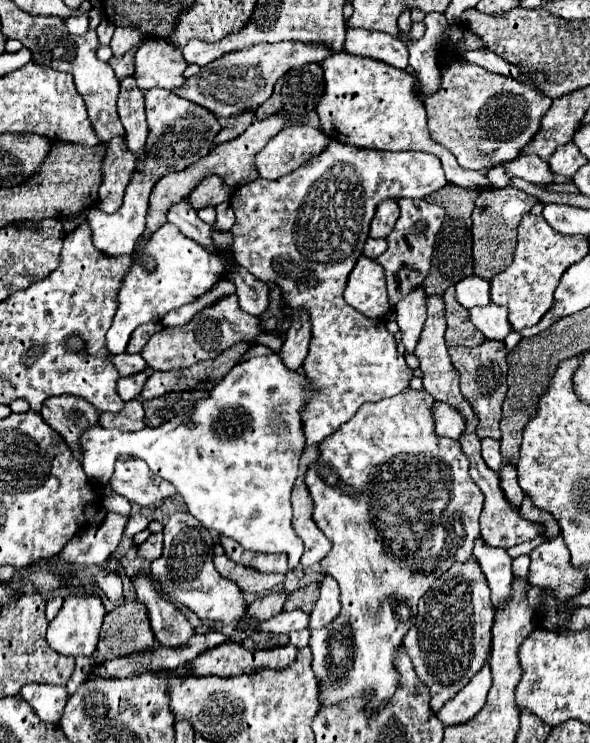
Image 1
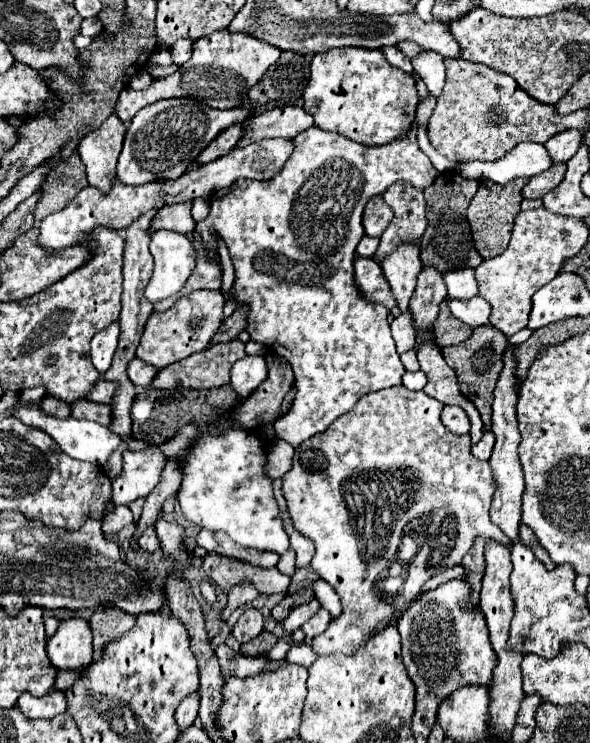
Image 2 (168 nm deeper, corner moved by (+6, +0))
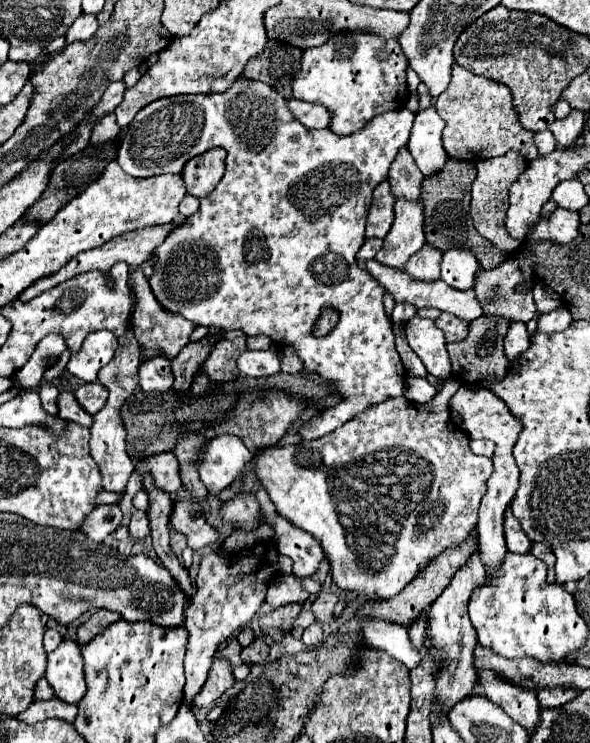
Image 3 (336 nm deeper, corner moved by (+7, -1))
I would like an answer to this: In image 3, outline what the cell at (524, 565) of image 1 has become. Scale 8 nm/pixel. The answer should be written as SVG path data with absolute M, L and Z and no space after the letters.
M449 379L425 405L395 397L319 439L289 447L265 447L255 453L255 475L275 503L277 513L319 539L339 589L377 599L393 597L433 557L457 545L475 529L477 509L485 495L485 481L493 473L493 463L489 457L471 453L469 437L449 415L449 399L459 387L459 381Z

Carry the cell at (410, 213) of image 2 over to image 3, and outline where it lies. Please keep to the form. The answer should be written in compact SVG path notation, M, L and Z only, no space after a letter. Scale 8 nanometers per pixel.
M401 147L395 161L391 163L389 181L391 181L391 191L395 197L409 197L409 199L421 197L423 173L417 169L407 147Z

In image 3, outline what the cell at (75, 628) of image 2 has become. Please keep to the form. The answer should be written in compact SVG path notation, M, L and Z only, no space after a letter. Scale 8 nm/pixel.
M63 641L53 653L49 653L45 679L57 699L73 705L83 699L87 685L83 679L83 661L77 643Z

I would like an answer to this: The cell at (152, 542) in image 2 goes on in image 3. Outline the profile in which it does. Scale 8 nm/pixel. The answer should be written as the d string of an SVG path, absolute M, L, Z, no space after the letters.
M139 509L133 511L131 523L129 523L129 533L133 535L133 539L141 539L141 537L147 537L151 533L149 519L147 519L145 511L139 511Z

